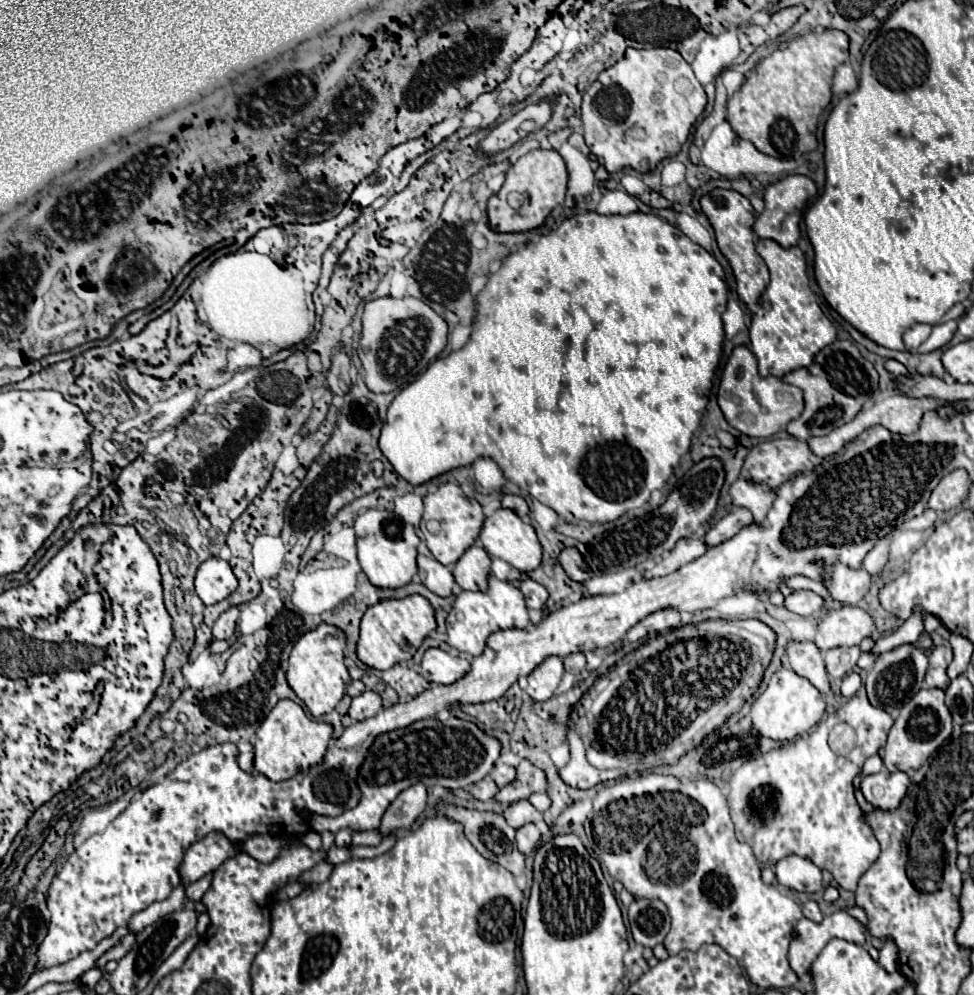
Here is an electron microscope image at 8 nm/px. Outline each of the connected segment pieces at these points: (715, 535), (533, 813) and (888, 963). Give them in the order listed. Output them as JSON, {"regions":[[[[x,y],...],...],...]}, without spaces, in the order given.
{"regions":[[[[744,509],[732,511],[704,535],[704,543],[706,543],[706,547],[716,547],[716,545],[732,539],[742,527],[748,527],[750,523],[752,523],[750,511],[744,511]]],[[[522,799],[522,801],[518,801],[518,803],[512,803],[512,805],[504,811],[504,817],[506,817],[508,823],[516,829],[516,827],[522,827],[524,823],[540,821],[540,819],[542,819],[542,813],[540,813],[528,799]]],[[[886,941],[886,945],[880,949],[878,963],[886,973],[896,973],[898,971],[898,947],[892,941]]]]}

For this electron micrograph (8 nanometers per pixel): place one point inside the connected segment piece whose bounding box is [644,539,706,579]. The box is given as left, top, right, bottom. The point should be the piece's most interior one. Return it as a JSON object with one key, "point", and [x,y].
{"point":[685,550]}

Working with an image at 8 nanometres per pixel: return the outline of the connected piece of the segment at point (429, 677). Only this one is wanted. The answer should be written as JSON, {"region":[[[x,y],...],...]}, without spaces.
{"region":[[[428,649],[420,663],[420,675],[426,681],[450,685],[458,681],[470,669],[470,661],[464,657],[452,657],[442,649]]]}

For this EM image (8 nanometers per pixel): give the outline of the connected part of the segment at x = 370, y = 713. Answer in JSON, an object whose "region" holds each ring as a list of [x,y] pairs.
{"region":[[[364,691],[362,695],[352,699],[350,717],[352,717],[352,721],[362,721],[368,717],[374,717],[380,711],[380,707],[382,707],[380,695],[374,691]]]}

